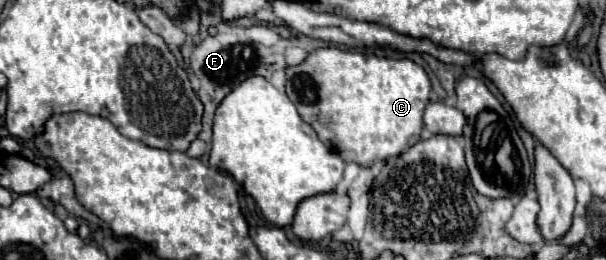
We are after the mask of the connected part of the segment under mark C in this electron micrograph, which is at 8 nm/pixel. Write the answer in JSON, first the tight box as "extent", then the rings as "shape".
{"extent":[286,48,466,166],"shape":[[[318,48],[310,52],[302,64],[286,68],[286,96],[298,108],[302,120],[316,130],[322,144],[338,152],[346,162],[356,162],[360,166],[372,166],[374,160],[400,156],[420,140],[422,126],[432,134],[462,134],[462,128],[466,124],[462,112],[444,102],[428,102],[430,88],[432,86],[424,68],[408,58],[378,58],[374,54],[368,56],[362,52],[348,52],[340,48]]]}

